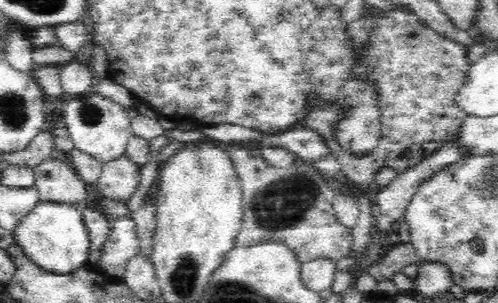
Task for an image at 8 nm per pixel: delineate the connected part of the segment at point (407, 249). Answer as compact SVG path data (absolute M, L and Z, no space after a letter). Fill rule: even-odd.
M399 243L390 251L379 263L370 267L369 274L377 283L390 280L393 274L401 272L405 266L419 263L419 255L410 243Z

